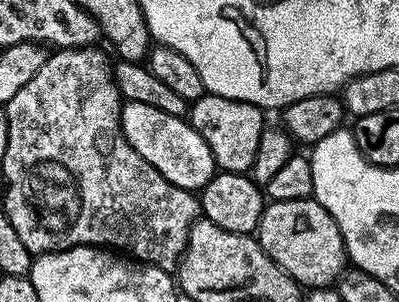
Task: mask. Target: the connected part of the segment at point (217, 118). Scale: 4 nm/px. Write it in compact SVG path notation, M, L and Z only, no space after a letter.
M206 94L192 101L187 108L187 119L211 146L211 154L215 158L218 169L223 172L248 173L255 162L255 150L259 150L259 138L267 126L266 113L253 104L242 100L232 100L222 96Z

